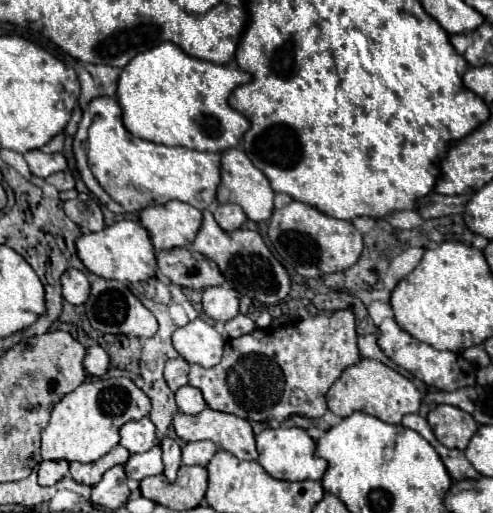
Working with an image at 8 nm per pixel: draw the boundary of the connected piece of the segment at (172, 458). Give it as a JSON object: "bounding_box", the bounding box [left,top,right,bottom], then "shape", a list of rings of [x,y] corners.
{"bounding_box":[160,438,182,482],"shape":[[[162,438],[160,440],[160,448],[162,448],[162,462],[164,462],[164,476],[174,482],[176,478],[176,472],[182,464],[182,458],[180,458],[180,446],[176,440],[172,438]]]}

